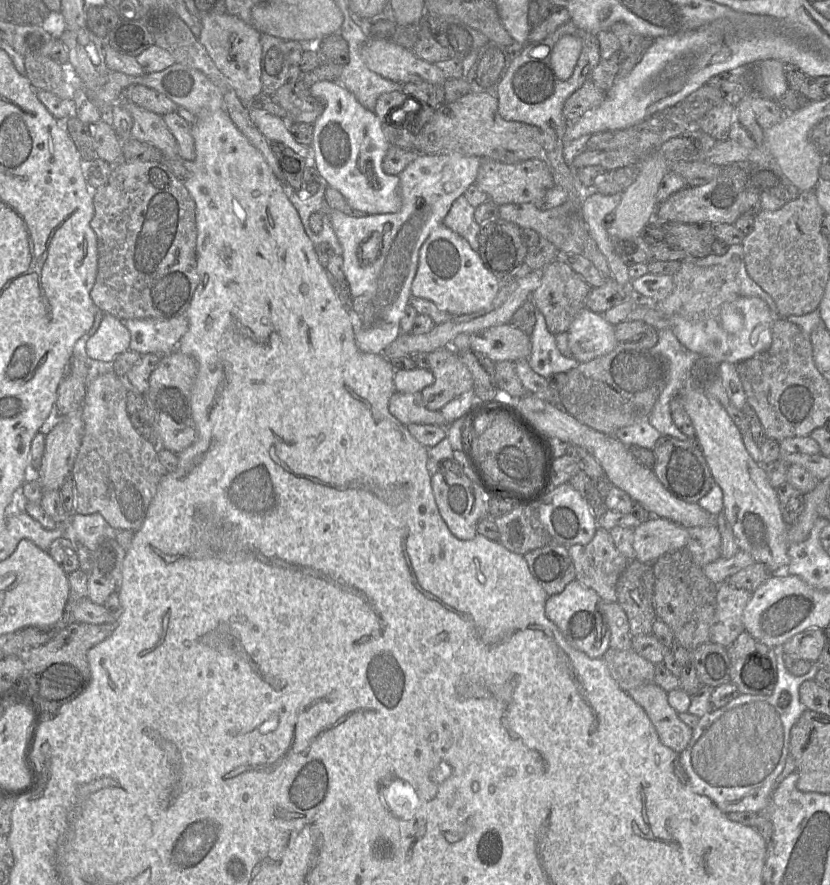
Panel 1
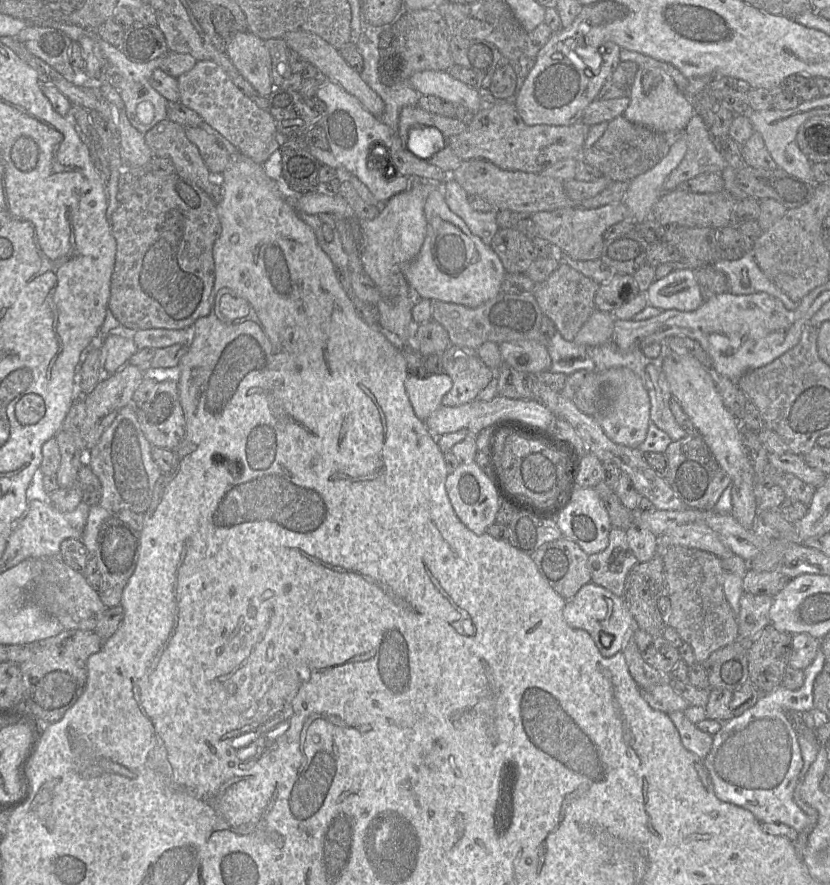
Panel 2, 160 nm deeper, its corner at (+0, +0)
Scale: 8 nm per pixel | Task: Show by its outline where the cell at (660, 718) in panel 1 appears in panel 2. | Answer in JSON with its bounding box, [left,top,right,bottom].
[667,711,713,759]

